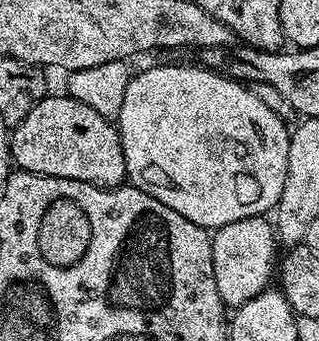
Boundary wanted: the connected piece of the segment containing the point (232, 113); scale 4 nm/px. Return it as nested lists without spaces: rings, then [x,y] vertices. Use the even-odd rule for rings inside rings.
[[[155,65],[144,73],[136,72],[131,78],[129,87],[125,87],[125,103],[121,103],[121,111],[117,118],[117,128],[121,139],[121,151],[125,155],[125,171],[127,181],[135,188],[145,191],[145,195],[153,195],[165,207],[173,207],[177,215],[185,215],[189,223],[197,223],[197,227],[214,231],[225,227],[229,223],[237,223],[241,219],[250,217],[262,217],[270,214],[278,206],[281,199],[281,187],[285,187],[285,171],[289,167],[289,139],[291,134],[283,120],[242,81],[233,81],[230,77],[224,77],[222,73],[214,69],[205,69],[195,65]]]

